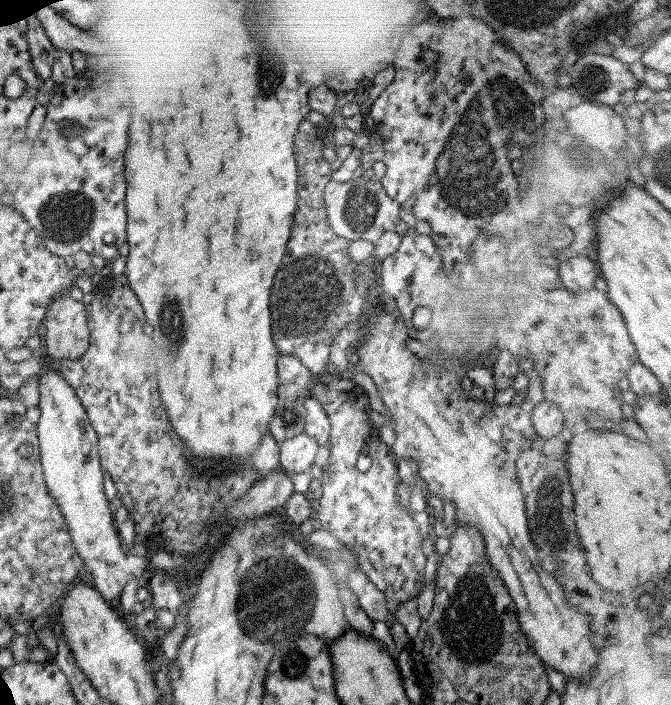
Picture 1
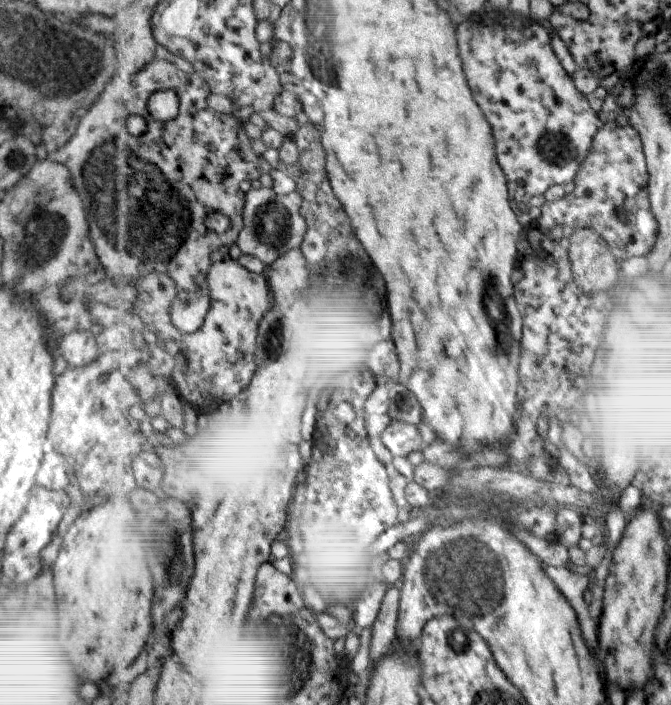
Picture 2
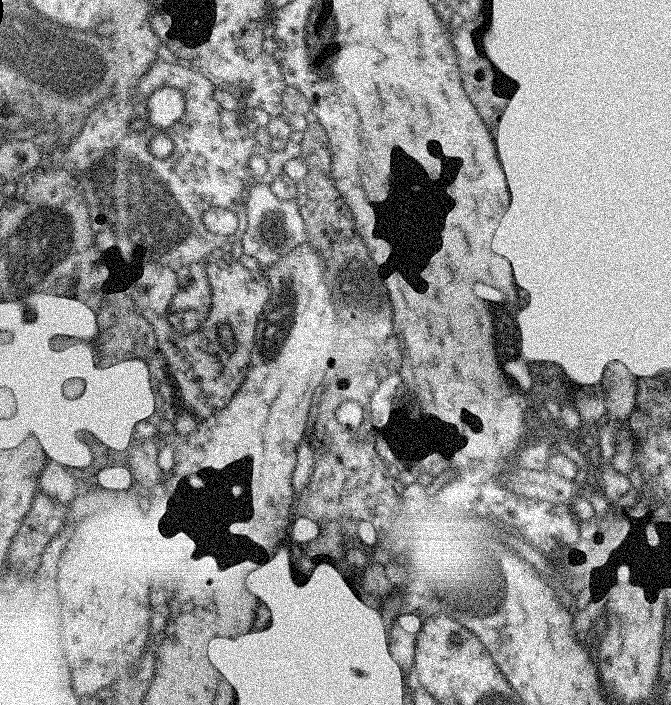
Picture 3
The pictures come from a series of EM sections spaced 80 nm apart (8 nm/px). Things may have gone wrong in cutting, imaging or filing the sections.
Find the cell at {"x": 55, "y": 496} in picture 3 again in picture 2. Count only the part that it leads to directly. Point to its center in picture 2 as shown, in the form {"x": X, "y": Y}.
{"x": 51, "y": 474}

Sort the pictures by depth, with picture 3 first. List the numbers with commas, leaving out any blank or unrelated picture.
3, 2, 1

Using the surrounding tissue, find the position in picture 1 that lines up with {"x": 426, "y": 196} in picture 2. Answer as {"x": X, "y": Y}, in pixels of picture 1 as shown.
{"x": 204, "y": 227}

